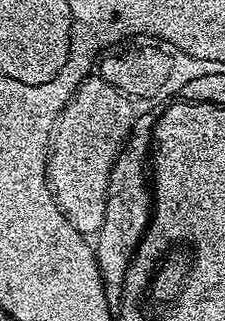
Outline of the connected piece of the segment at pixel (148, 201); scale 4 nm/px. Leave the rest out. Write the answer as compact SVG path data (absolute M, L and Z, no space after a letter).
M143 116L138 121L134 138L130 145L118 160L114 174L111 176L113 183L107 193L105 203L104 222L93 241L94 257L100 270L100 278L107 286L120 286L124 282L124 274L128 274L128 266L132 262L134 252L146 227L150 225L150 213L152 211L152 188L146 176L146 152L147 135L150 133L152 116Z

